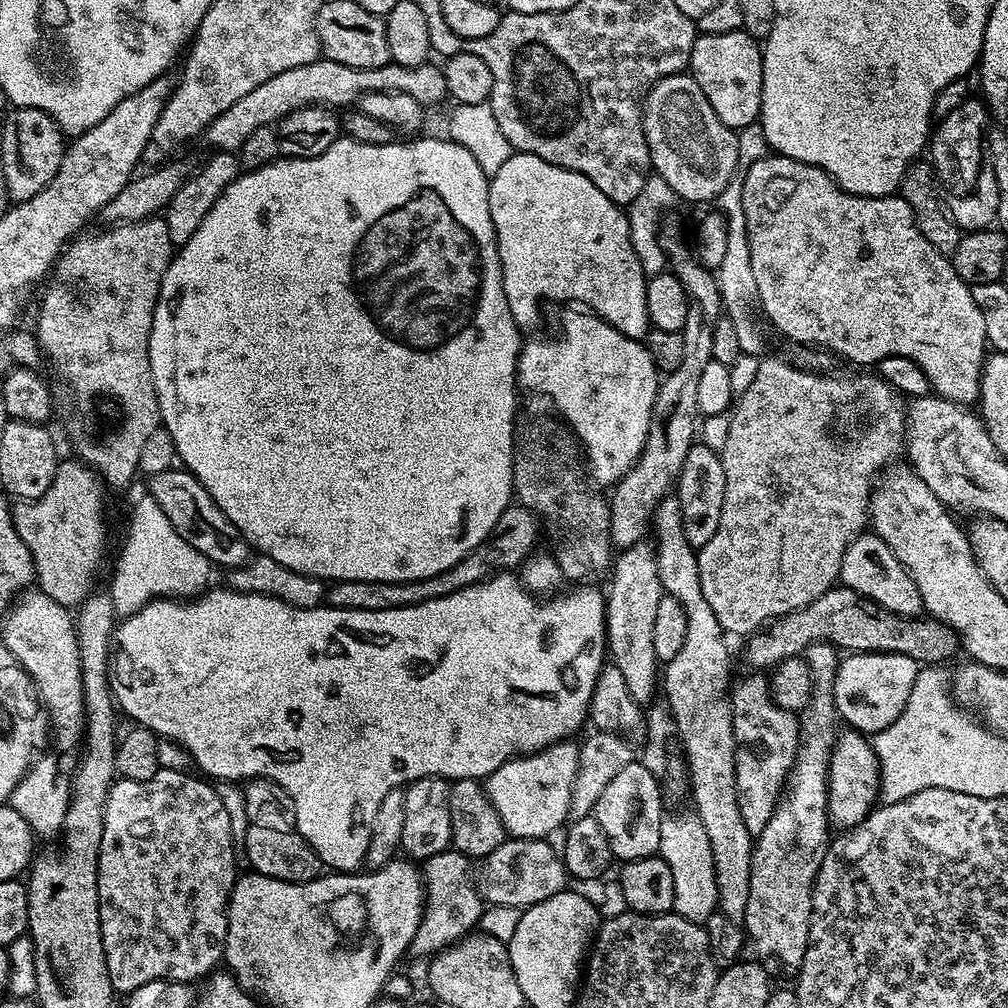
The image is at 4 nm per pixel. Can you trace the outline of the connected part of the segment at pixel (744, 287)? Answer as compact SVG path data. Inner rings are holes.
M757 125L741 129L737 133L738 162L735 163L734 174L730 182L723 188L723 194L717 197L717 207L723 212L727 222L727 240L725 260L722 266L716 269L717 284L720 290L720 300L723 313L727 320L733 323L737 332L737 341L741 355L761 357L766 346L765 325L758 320L759 300L757 286L755 285L754 272L751 269L749 238L746 234L746 216L742 210L742 189L745 185L746 175L750 166L769 153L765 136ZM758 316L758 318L757 318Z

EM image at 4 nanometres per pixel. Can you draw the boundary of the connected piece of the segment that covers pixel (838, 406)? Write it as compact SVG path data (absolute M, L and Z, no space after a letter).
M761 359L752 381L744 388L744 393L735 401L728 420L728 433L724 436L724 448L719 449L722 458L722 470L726 470L726 498L722 502L722 519L718 521L718 531L706 546L698 549L698 566L702 582L702 596L710 602L714 618L724 628L725 633L741 638L760 631L765 624L777 620L800 608L810 606L826 590L830 590L839 581L842 554L850 542L865 531L870 520L870 505L874 485L878 477L893 463L896 455L906 448L906 400L895 388L891 388L879 374L872 376L836 376L822 372L809 372L806 368L797 368L795 363L784 360Z

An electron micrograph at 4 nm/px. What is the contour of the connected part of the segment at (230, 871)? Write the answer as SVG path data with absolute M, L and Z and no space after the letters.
M160 767L146 782L117 779L108 792L96 885L100 937L113 993L127 994L155 980L196 982L223 961L228 896L238 879L238 856L232 850L230 814L222 806L219 791L207 779L188 774L179 768Z

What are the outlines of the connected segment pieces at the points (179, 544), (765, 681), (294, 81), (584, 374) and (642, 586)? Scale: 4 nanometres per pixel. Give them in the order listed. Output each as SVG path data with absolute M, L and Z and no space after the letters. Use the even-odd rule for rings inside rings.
M141 495L142 498L132 508L132 517L128 520L128 537L124 540L124 549L120 552L120 557L116 560L116 573L112 576L112 588L110 595L112 605L116 611L117 617L123 618L132 616L142 606L146 606L151 600L161 598L195 598L205 591L204 568L206 561L194 546L184 543L182 534L170 526L170 518L162 514L162 506L152 496Z
M752 674L740 685L733 687L730 692L732 706L732 725L734 726L734 774L736 775L736 789L738 790L738 810L742 810L742 822L746 822L746 830L759 834L770 822L776 805L786 788L786 781L792 771L792 764L796 760L796 749L800 739L801 723L797 713L782 710L772 701L770 680L764 674Z
M317 58L306 66L294 66L294 70L282 70L282 74L274 74L274 78L266 78L262 86L254 86L250 94L238 98L230 110L222 110L214 122L206 130L206 137L213 149L221 152L239 153L242 142L254 134L258 128L270 128L279 124L283 116L294 110L305 108L308 104L318 104L333 110L344 110L355 105L365 92L401 92L410 94L419 104L431 106L448 96L443 71L429 62L413 68L389 63L377 68L355 68L342 66L342 62L334 62L327 58Z
M572 306L565 308L568 309L560 316L560 333L557 336L544 336L529 344L527 341L521 347L520 359L516 361L516 379L523 391L525 388L528 392L541 392L561 412L559 415L563 423L580 441L587 475L596 484L615 486L631 468L636 467L646 446L654 398L662 376L656 370L647 343L622 334L591 310L577 310Z
M647 539L639 540L623 549L611 562L612 581L606 587L604 605L604 629L606 631L606 652L610 663L618 666L626 687L634 702L642 706L658 696L658 661L654 654L654 621L658 602L666 595L658 578L656 549Z

